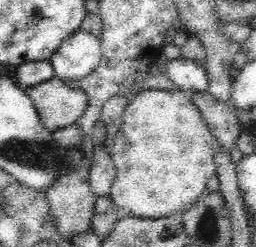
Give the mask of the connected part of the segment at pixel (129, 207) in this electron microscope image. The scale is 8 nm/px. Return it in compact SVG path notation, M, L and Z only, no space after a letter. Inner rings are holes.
M140 88L129 97L122 123L112 137L111 157L116 167L116 178L110 197L122 214L145 219L162 218L185 213L198 196L207 188L211 176L217 174L215 161L216 137L210 132L190 92L178 88L172 90Z

